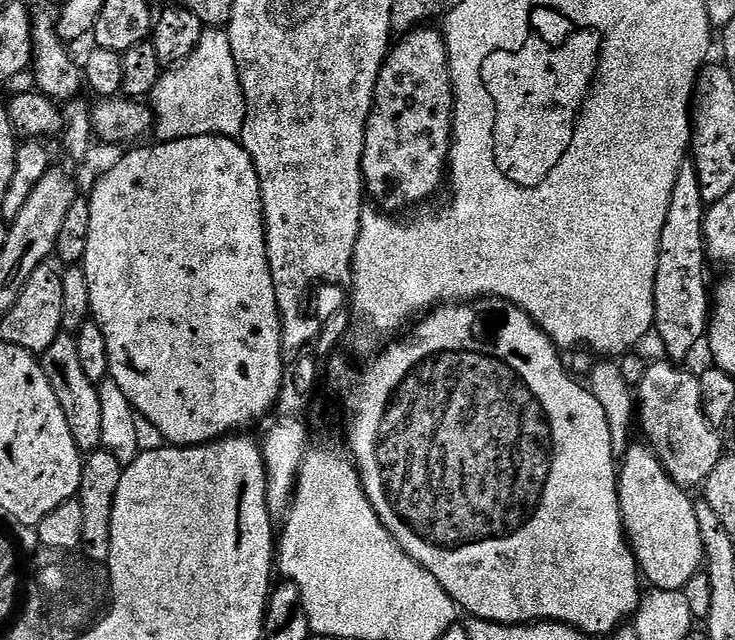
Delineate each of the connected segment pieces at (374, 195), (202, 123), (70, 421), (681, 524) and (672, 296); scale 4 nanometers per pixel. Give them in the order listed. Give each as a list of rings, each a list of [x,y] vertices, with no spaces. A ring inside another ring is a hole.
[[[417,26],[395,41],[378,74],[372,109],[366,122],[362,158],[366,196],[375,207],[389,214],[403,213],[408,210],[403,208],[430,199],[446,184],[448,151],[452,148],[452,79],[444,33],[439,27],[432,27],[436,26]]]
[[[205,30],[198,46],[179,64],[161,71],[150,97],[157,141],[199,136],[239,137],[244,125],[244,91],[227,31]]]
[[[61,334],[54,338],[54,342],[50,342],[46,351],[39,353],[38,359],[50,386],[54,386],[54,394],[58,394],[58,406],[62,406],[62,414],[66,414],[66,426],[70,426],[74,442],[80,447],[81,453],[95,452],[102,445],[100,389],[92,384],[82,371],[75,335]]]
[[[643,443],[636,444],[624,460],[618,464],[618,479],[616,489],[620,495],[620,518],[626,533],[629,548],[636,556],[636,563],[645,581],[649,580],[652,588],[669,588],[675,592],[683,590],[686,582],[690,582],[705,567],[704,547],[702,546],[702,530],[698,530],[696,504],[689,493],[679,488],[668,477],[666,470],[660,464],[660,459],[651,448]]]
[[[685,158],[682,166],[678,166],[678,178],[674,178],[674,191],[670,194],[670,210],[666,210],[666,226],[662,226],[662,238],[658,242],[658,270],[654,274],[654,336],[660,339],[660,344],[664,347],[663,355],[667,357],[671,363],[683,365],[684,359],[695,350],[696,347],[701,347],[702,341],[705,339],[708,331],[708,322],[710,319],[710,284],[708,288],[708,267],[709,261],[706,259],[706,249],[704,247],[704,213],[706,205],[702,198],[702,185],[698,183],[698,170],[691,159]]]

